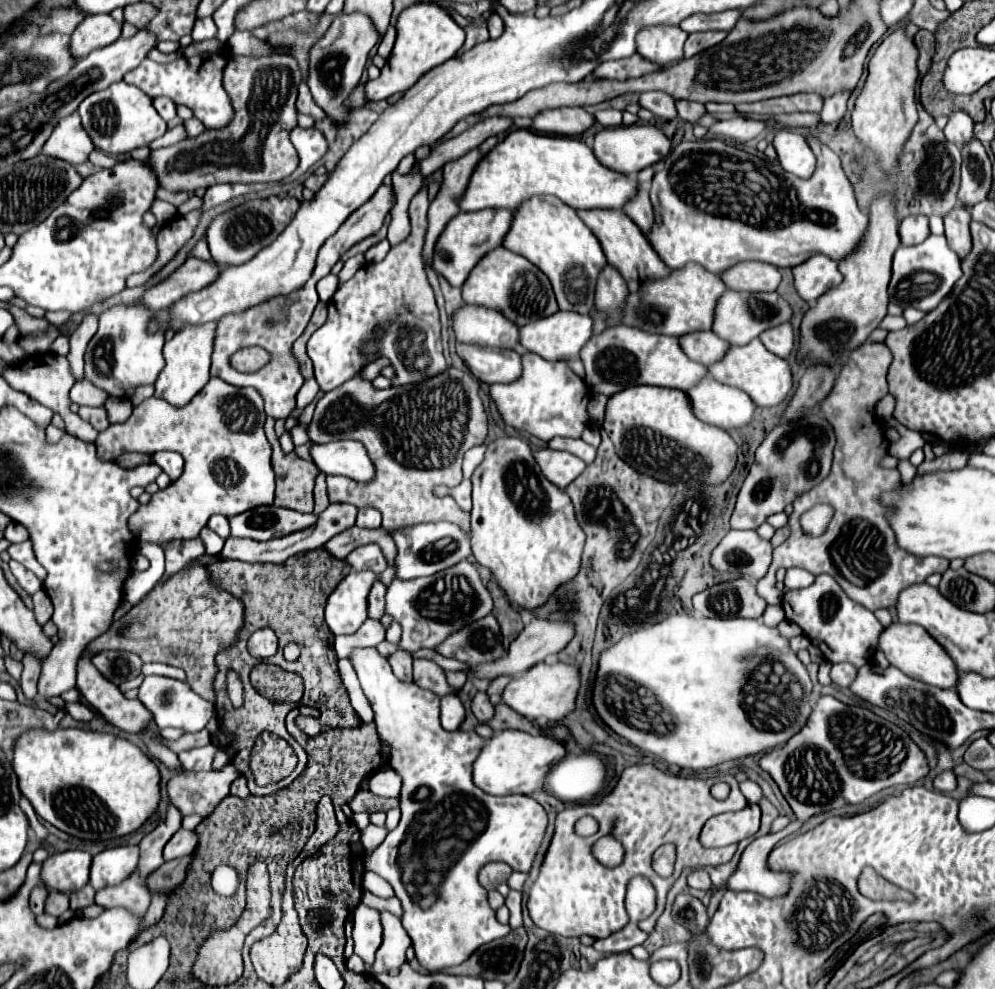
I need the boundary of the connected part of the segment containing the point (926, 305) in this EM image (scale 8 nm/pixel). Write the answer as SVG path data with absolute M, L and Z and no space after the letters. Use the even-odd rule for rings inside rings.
M930 234L922 244L916 246L900 246L894 254L892 264L892 280L888 286L890 300L896 302L900 308L916 308L922 312L934 310L946 294L952 290L952 286L962 276L960 270L960 258L950 250L944 236Z

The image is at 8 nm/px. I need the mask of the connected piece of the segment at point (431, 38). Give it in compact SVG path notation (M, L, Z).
M418 2L408 6L398 16L396 32L398 32L396 44L392 48L390 58L382 66L380 76L364 85L368 100L386 100L396 92L406 92L428 70L450 60L464 44L464 30L454 22L454 18L444 8L430 2Z

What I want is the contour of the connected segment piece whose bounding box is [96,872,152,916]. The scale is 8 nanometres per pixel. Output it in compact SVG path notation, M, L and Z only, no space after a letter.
M134 872L118 886L102 888L96 892L96 904L102 908L126 908L134 916L142 916L150 906L150 890L146 888L144 880Z

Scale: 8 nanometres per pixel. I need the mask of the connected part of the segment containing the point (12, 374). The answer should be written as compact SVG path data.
M50 352L30 356L24 362L18 362L18 364L12 364L10 368L6 368L2 372L2 378L6 382L10 382L10 386L14 390L20 390L20 392L28 394L32 400L36 400L42 406L50 408L52 412L60 414L62 420L66 418L66 412L70 408L68 392L70 392L70 388L74 384L74 378L70 374L70 366L68 366L68 360L64 356L56 356L56 354L50 354Z

